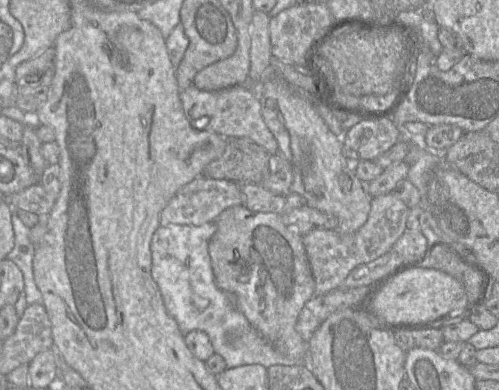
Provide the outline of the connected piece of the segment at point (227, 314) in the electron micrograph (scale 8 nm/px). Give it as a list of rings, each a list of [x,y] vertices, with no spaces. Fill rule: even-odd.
[[[214,222],[200,226],[160,225],[151,239],[152,278],[161,292],[167,312],[177,322],[182,335],[185,337],[193,330],[205,332],[214,353],[225,360],[226,368],[249,364],[260,364],[265,368],[273,365],[305,365],[305,359],[286,357],[275,350],[237,309],[235,298],[217,287],[208,251],[208,243],[216,230]],[[233,333],[239,334],[238,340],[230,340]]]

